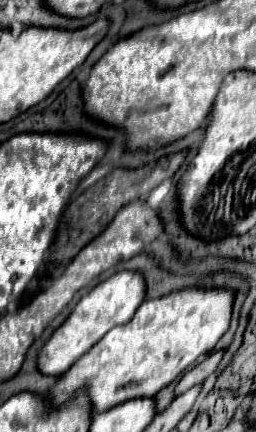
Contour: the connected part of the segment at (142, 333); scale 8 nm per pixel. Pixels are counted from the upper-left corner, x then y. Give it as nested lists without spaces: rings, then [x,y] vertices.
[[[190,285],[190,287],[176,289],[168,295],[144,301],[128,323],[114,327],[106,337],[102,337],[86,355],[82,355],[66,371],[62,381],[58,381],[50,389],[52,401],[62,403],[62,401],[70,399],[70,395],[74,395],[74,391],[78,391],[80,387],[88,387],[94,413],[102,413],[114,405],[120,405],[122,401],[136,399],[136,397],[150,397],[150,395],[158,393],[168,383],[172,383],[182,371],[186,371],[194,361],[198,361],[202,355],[208,355],[216,347],[220,337],[230,327],[236,295],[238,295],[238,291],[232,287],[204,289],[204,287]]]

